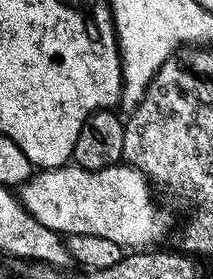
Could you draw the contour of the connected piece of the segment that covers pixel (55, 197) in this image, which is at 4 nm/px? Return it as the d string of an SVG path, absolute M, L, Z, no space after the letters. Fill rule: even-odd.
M121 162L102 170L86 170L75 166L45 168L25 181L19 189L18 197L25 210L34 214L42 226L65 237L94 234L98 238L110 238L110 242L119 244L124 250L144 250L159 245L156 243L168 232L168 216L156 205L152 192L154 188L147 176L143 176L137 168Z

